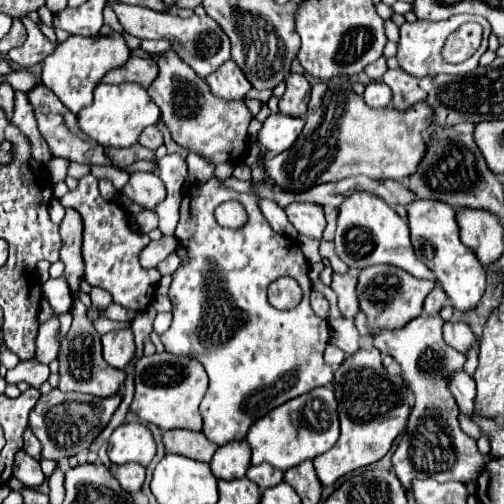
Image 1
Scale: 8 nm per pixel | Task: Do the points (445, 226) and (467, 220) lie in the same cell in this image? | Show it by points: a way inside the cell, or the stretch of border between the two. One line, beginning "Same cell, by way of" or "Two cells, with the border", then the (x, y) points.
Two cells, with the border (456, 210), (456, 222), (459, 226), (461, 241), (475, 252), (476, 258), (484, 266)

